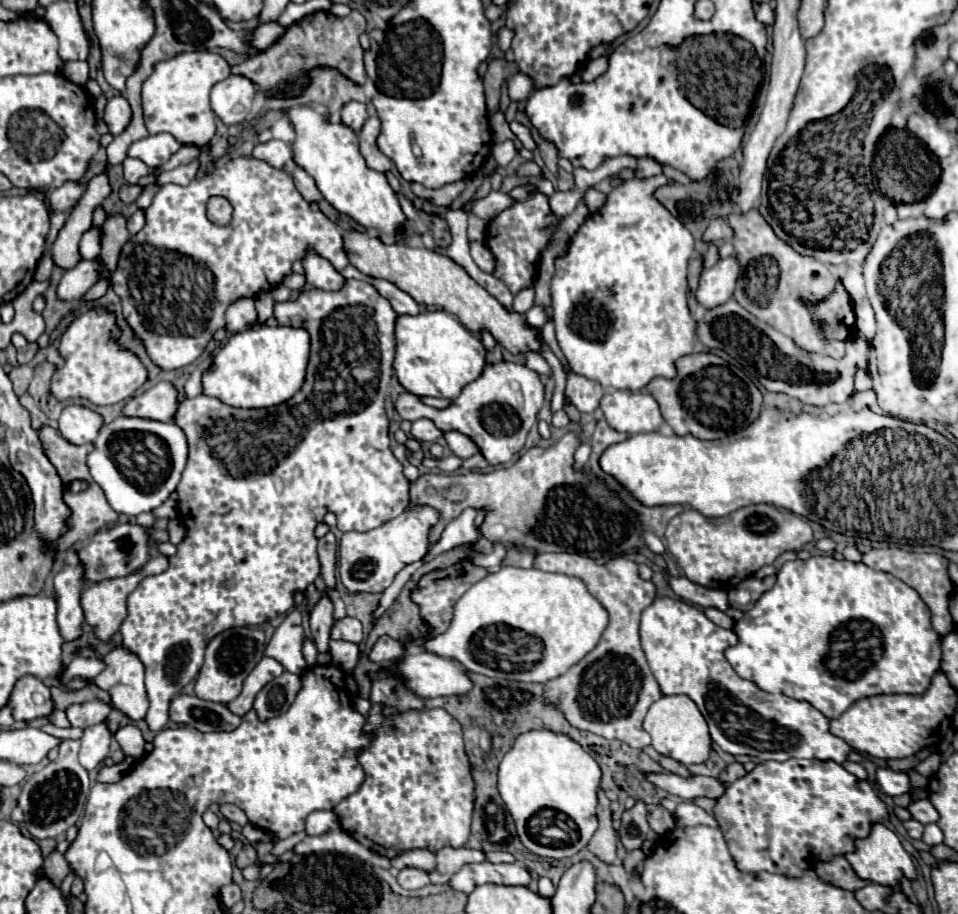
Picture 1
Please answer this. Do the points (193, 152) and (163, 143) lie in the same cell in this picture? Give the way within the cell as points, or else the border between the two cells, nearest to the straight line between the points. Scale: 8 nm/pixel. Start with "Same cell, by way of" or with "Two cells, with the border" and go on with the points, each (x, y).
Two cells, with the border (156, 169), (157, 167), (163, 166), (167, 161), (169, 161), (169, 159), (176, 152), (179, 152), (181, 150), (182, 146)

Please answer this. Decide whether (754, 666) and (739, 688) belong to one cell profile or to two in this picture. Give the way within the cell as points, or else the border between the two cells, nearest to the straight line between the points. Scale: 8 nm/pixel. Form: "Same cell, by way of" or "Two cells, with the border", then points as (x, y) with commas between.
Two cells, with the border (727, 658), (727, 661), (729, 661), (739, 677), (758, 685), (759, 689), (770, 693)

